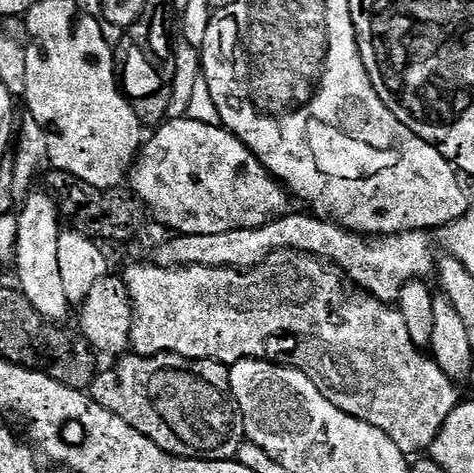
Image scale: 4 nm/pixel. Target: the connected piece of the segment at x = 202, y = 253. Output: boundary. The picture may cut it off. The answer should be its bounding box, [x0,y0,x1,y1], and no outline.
[157,212,436,304]

